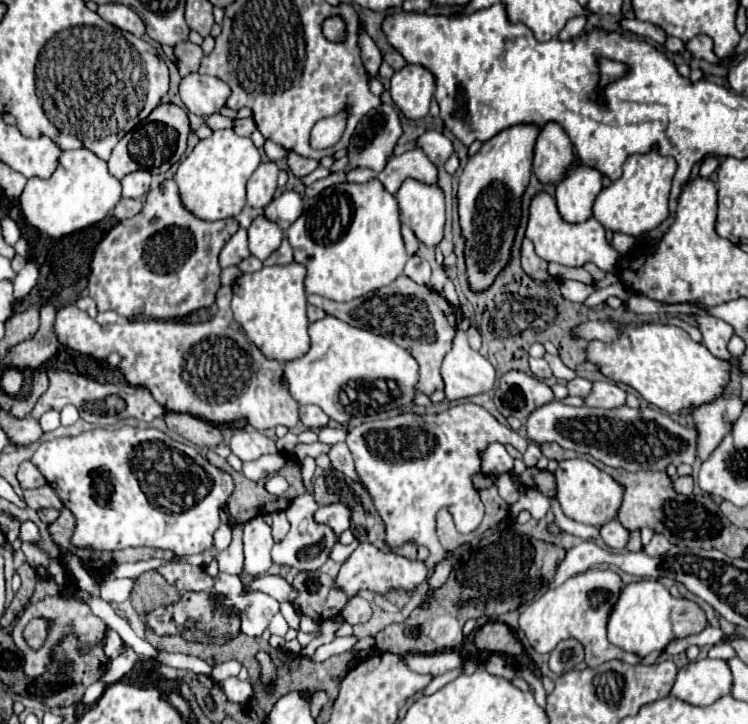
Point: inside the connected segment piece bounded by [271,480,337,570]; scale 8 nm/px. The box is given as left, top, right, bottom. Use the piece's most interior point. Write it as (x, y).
(307, 546)

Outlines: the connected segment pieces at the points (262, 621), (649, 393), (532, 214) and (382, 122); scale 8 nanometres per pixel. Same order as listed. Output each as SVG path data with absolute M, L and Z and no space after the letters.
M219 572L211 594L221 598L221 606L229 606L241 618L241 632L247 636L261 636L271 618L279 612L279 602L275 598L245 588L237 575Z
M623 326L619 340L611 344L593 340L587 352L589 360L597 364L609 380L635 388L647 402L667 414L679 414L715 402L723 396L731 378L731 364L727 360L713 356L703 344L693 342L689 334L677 326Z
M537 192L529 204L529 222L527 222L527 238L535 244L535 252L547 260L557 262L561 266L583 266L585 262L595 262L601 270L613 270L621 260L621 254L613 250L605 240L605 228L589 218L583 224L569 224L561 218L555 198L549 192Z
M381 104L367 112L359 122L353 140L347 146L349 168L371 168L381 172L393 156L393 148L401 138L399 114L393 106Z

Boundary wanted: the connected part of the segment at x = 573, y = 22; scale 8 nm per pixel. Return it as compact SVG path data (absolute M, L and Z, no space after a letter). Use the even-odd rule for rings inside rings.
M578 16L569 20L563 30L558 35L558 38L562 41L566 41L572 37L577 36L585 27L587 18L584 16Z

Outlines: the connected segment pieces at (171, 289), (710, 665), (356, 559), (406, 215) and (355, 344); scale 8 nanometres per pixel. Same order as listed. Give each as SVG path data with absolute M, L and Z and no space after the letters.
M165 180L161 186L149 190L147 202L143 204L143 210L139 214L121 220L99 242L91 260L91 274L87 280L89 296L97 302L99 312L113 310L125 318L143 314L159 320L171 320L183 318L199 308L209 308L215 302L215 294L221 286L219 284L221 268L217 256L223 244L237 232L237 228L239 226L235 218L207 222L193 216L183 208L175 180Z
M695 660L677 672L675 684L669 696L693 704L709 706L719 696L729 694L731 690L731 672L725 660Z
M365 542L365 544L359 544L357 550L349 556L349 560L341 566L335 584L347 596L355 596L359 590L371 590L371 592L385 596L391 590L403 590L407 594L413 594L417 590L417 586L421 584L421 580L425 580L425 578L427 578L427 566L423 562L407 560L405 556L395 554L395 552L383 552L383 550L375 548L373 544Z
M405 180L397 192L401 220L409 224L421 244L435 248L443 240L445 202L439 186L427 186L419 180Z
M335 316L309 324L311 348L301 358L283 362L283 380L289 394L299 404L319 406L331 420L349 422L351 418L389 412L409 404L415 396L419 368L409 352L395 342L355 328Z

